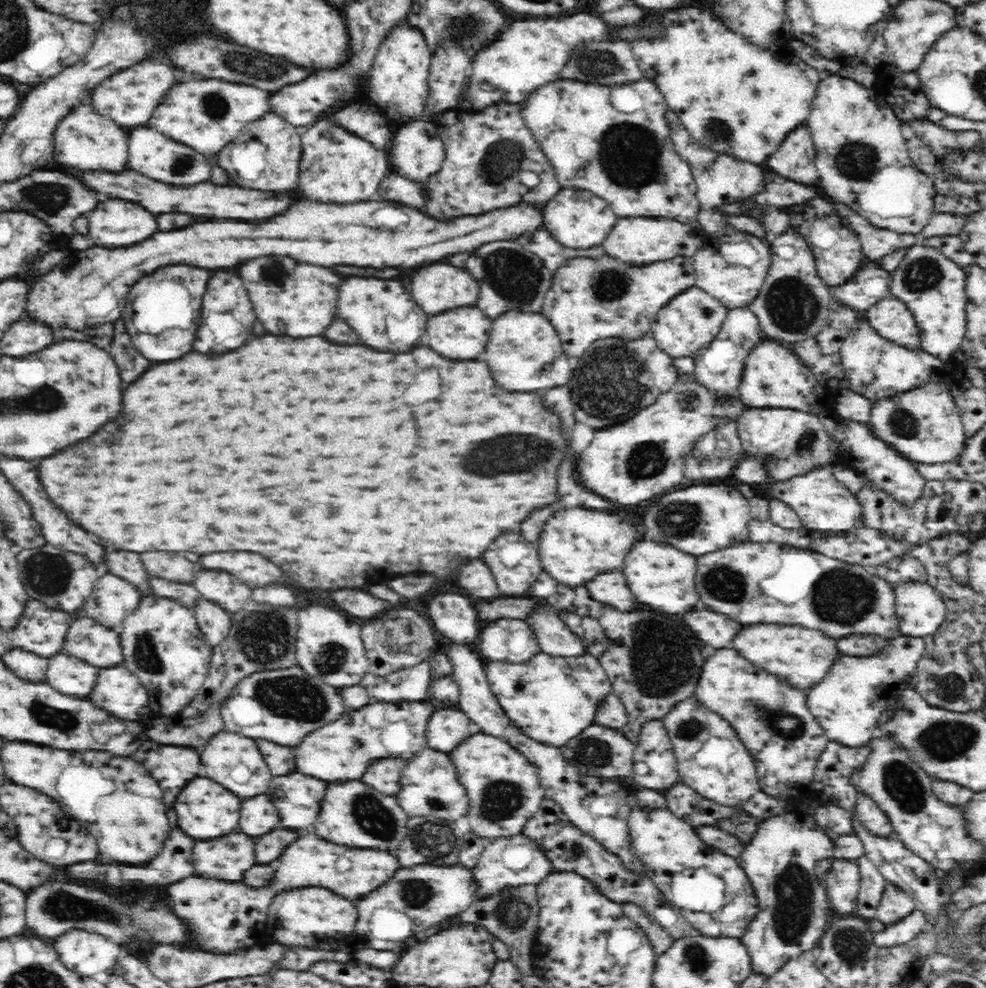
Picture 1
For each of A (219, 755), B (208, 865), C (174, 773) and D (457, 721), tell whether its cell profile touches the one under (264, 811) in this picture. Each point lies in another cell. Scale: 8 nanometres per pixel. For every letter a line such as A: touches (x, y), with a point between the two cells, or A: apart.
A: touches (254, 796)
B: touches (247, 833)
C: apart
D: apart

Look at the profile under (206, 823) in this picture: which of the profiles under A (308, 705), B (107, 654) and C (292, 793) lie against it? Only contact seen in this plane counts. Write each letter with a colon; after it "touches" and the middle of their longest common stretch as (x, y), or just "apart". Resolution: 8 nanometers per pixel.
A: apart
B: apart
C: apart

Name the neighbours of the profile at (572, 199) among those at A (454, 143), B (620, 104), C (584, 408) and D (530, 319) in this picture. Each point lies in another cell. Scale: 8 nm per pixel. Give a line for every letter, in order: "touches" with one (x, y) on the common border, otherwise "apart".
A: touches (551, 197)
B: touches (595, 195)
C: apart
D: apart

